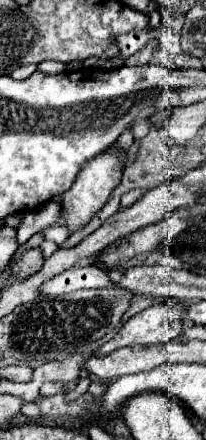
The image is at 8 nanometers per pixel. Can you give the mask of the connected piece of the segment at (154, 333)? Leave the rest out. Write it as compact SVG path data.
M173 303L153 305L131 317L109 343L99 347L91 355L105 355L135 343L141 345L169 343L171 339L181 335L181 329L183 329L183 317L177 311L177 307L173 307Z

